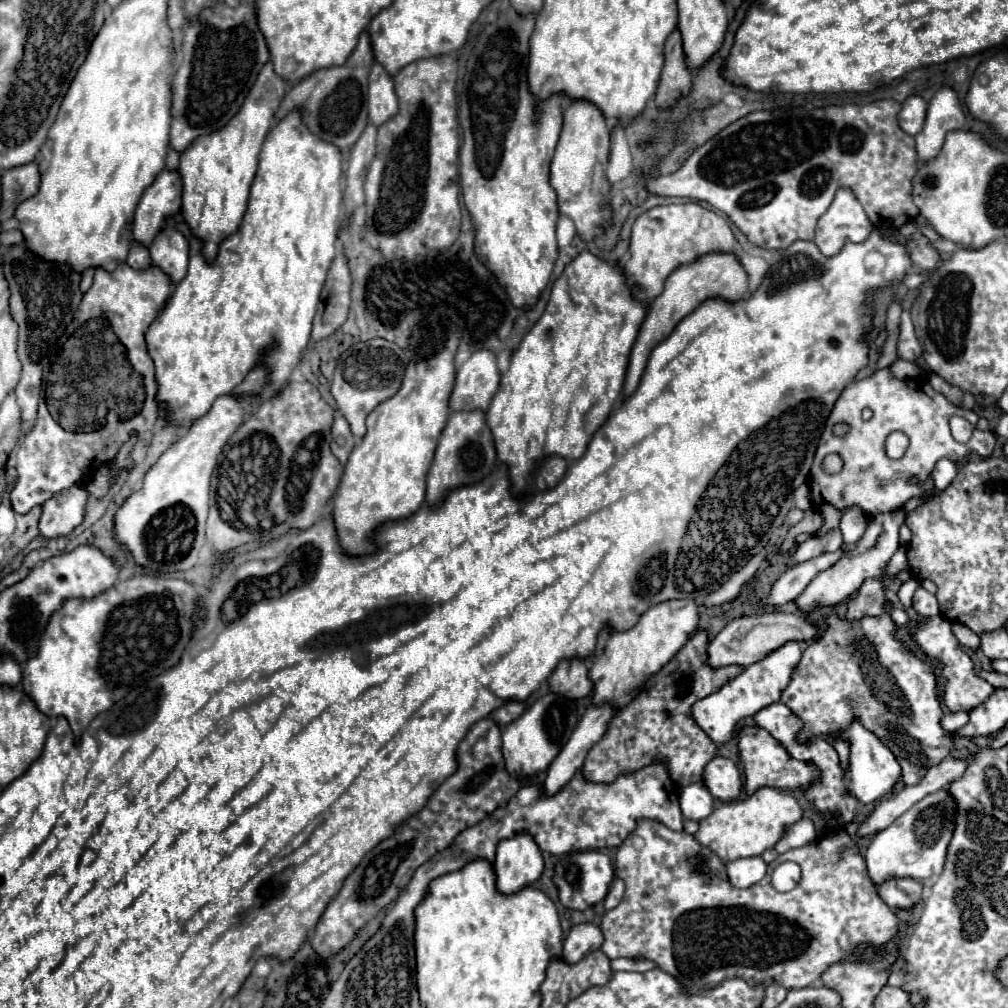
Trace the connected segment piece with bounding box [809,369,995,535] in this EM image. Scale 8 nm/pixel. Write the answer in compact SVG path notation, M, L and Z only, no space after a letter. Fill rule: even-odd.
M887 369L875 371L871 377L861 381L851 381L843 393L839 395L829 419L825 421L825 429L821 433L815 461L809 477L811 501L819 515L823 517L823 525L817 535L825 535L839 527L839 519L851 507L863 511L867 519L873 519L885 511L901 509L911 497L921 497L923 487L911 485L907 479L915 475L919 483L931 477L933 467L939 459L951 459L961 465L971 453L979 457L989 457L995 447L995 435L989 429L977 427L977 413L961 409L949 403L941 393L937 393L927 381L921 379L893 379ZM863 407L871 407L873 417L869 421L861 419ZM961 415L971 425L975 425L971 439L967 443L957 443L949 431L949 417ZM837 421L849 423L851 431L845 437L833 437L831 427ZM893 431L903 431L909 437L909 449L901 459L889 459L885 453L885 439ZM827 453L839 453L843 457L843 471L837 475L827 475L821 469L821 461Z

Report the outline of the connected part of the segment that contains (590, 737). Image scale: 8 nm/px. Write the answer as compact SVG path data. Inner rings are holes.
M589 707L587 709L581 723L573 731L569 743L561 749L561 753L549 765L547 777L543 781L543 793L545 795L559 793L573 779L573 775L583 767L585 755L589 753L589 749L607 731L611 717L613 717L611 707L597 707L597 709Z

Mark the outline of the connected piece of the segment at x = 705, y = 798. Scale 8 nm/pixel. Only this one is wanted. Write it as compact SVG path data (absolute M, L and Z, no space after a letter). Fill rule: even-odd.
M691 783L683 787L679 801L681 801L681 811L685 819L701 821L713 811L713 795L705 787L705 783Z

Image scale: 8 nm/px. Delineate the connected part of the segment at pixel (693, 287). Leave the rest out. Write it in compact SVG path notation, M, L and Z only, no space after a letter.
M711 253L711 255L701 257L695 263L689 263L689 265L675 269L667 277L663 293L649 305L647 315L641 323L639 335L635 339L635 345L633 345L631 357L629 357L629 367L627 367L625 385L623 385L623 397L633 395L633 391L637 389L637 385L641 381L649 353L653 351L653 347L657 343L661 343L665 337L669 337L673 333L673 329L677 327L677 323L683 317L687 317L691 311L695 311L701 303L705 303L711 297L725 299L727 303L735 303L745 295L745 291L747 291L747 273L745 273L743 265L731 253Z

